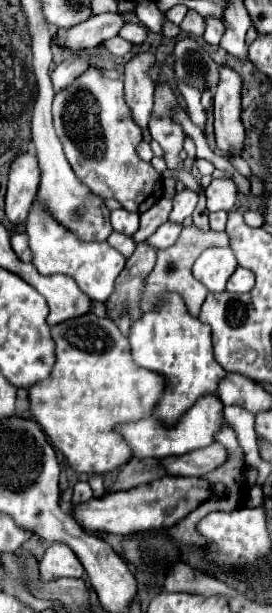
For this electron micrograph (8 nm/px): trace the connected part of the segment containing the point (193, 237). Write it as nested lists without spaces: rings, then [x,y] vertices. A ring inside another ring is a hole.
[[[193,225],[191,227],[185,227],[179,235],[179,241],[175,245],[171,245],[169,249],[163,249],[157,253],[157,265],[155,269],[149,273],[149,277],[145,279],[145,291],[143,291],[143,303],[141,303],[141,309],[143,311],[153,311],[159,307],[161,299],[165,293],[173,291],[173,293],[179,293],[185,301],[185,307],[187,311],[193,315],[193,317],[199,317],[199,309],[207,297],[207,289],[195,281],[195,277],[191,275],[191,267],[195,263],[195,259],[207,249],[207,247],[227,247],[229,245],[229,239],[227,239],[227,233],[215,233],[215,231],[199,231],[195,229]]]

